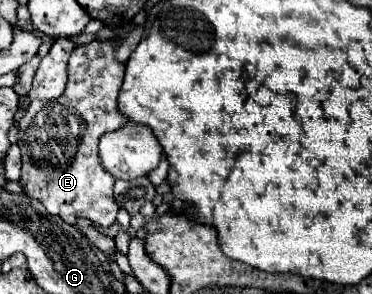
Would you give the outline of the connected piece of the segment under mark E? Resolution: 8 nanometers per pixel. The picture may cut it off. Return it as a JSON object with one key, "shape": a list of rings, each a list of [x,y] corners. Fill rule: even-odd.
{"shape":[[[109,38],[77,46],[71,54],[71,82],[65,94],[57,100],[33,100],[19,120],[17,144],[23,154],[21,182],[25,184],[25,194],[39,200],[49,214],[61,216],[67,224],[75,224],[79,216],[85,216],[109,227],[120,209],[113,196],[115,178],[103,168],[99,156],[99,138],[127,122],[117,106],[125,74],[125,62],[115,58],[119,44],[119,38]]]}

